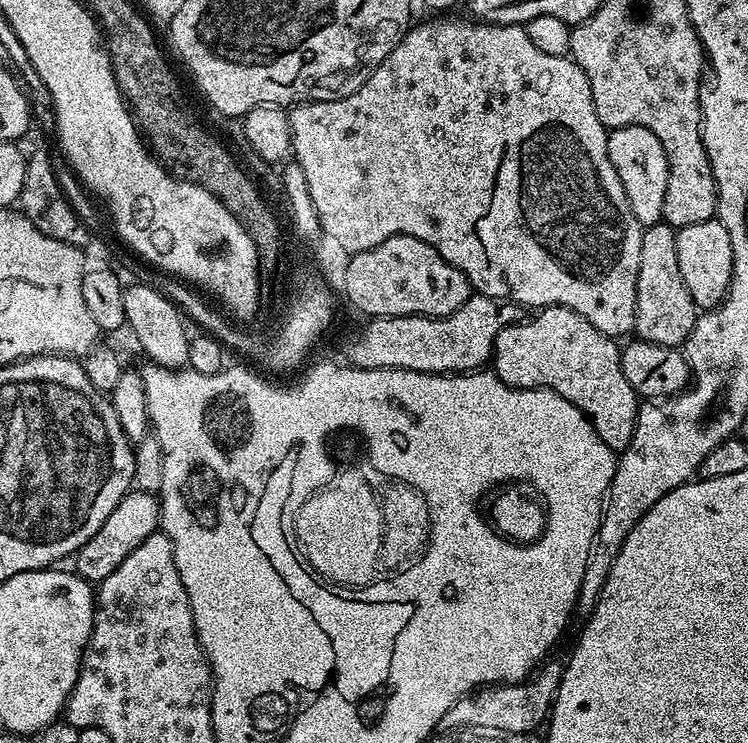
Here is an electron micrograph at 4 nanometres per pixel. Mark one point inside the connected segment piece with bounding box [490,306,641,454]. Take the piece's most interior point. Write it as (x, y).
(559, 350)

